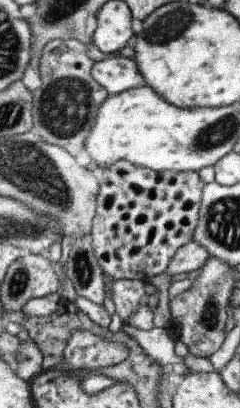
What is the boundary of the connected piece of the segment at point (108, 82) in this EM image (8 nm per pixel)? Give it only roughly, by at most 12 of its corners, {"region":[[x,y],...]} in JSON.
{"region":[[134,59],[96,61],[91,76],[109,95],[144,86]]}

